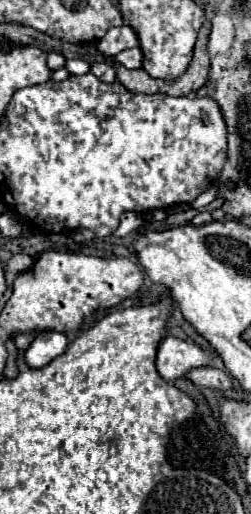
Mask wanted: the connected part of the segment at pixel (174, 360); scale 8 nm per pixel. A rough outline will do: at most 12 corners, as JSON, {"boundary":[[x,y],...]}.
{"boundary":[[167,334],[157,348],[157,372],[177,380],[209,364],[195,344]]}

